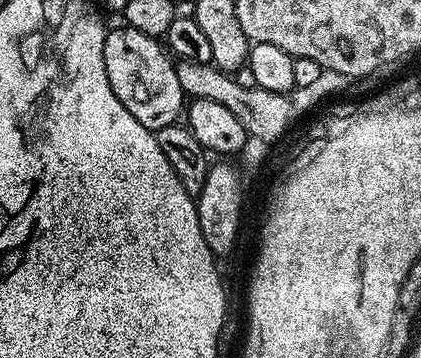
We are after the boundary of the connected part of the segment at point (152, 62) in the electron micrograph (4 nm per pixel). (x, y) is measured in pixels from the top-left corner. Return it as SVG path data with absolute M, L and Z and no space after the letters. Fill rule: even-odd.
M122 29L107 30L103 49L105 72L117 100L129 108L131 115L146 130L154 132L176 125L185 110L185 95L178 83L176 63L169 57L168 51L156 39L145 36L145 32Z

